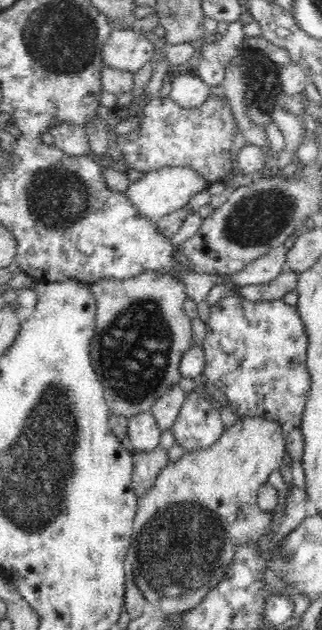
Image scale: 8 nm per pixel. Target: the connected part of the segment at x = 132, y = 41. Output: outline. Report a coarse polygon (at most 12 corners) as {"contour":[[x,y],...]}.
{"contour":[[115,29],[103,65],[134,74],[154,59],[143,34]]}

